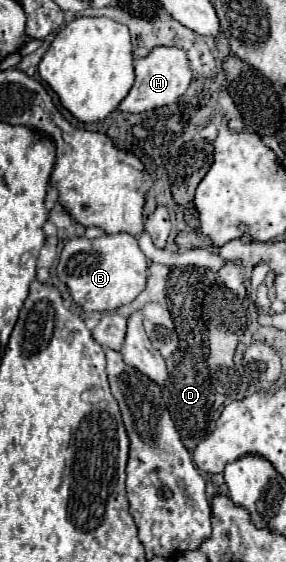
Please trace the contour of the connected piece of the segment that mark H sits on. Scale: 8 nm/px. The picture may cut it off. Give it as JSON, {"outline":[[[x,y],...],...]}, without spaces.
{"outline":[[[153,47],[149,51],[149,55],[135,59],[135,85],[131,87],[129,95],[121,101],[119,111],[127,111],[127,113],[143,113],[143,111],[151,111],[155,107],[163,107],[169,103],[175,103],[189,87],[193,73],[191,73],[191,63],[187,59],[185,49],[181,47]]]}

